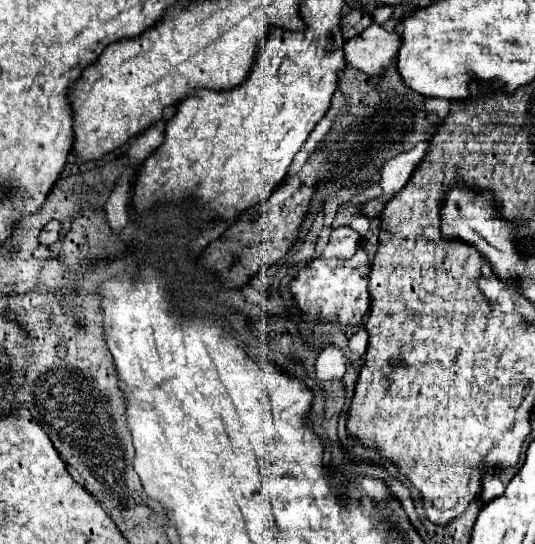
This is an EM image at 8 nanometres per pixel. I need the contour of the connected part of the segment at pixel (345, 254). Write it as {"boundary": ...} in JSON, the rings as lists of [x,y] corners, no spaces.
{"boundary":[[[338,227],[332,231],[330,241],[322,253],[322,257],[330,259],[330,257],[340,257],[340,259],[348,259],[354,257],[356,249],[362,247],[362,237],[356,237],[356,231],[352,227]]]}

